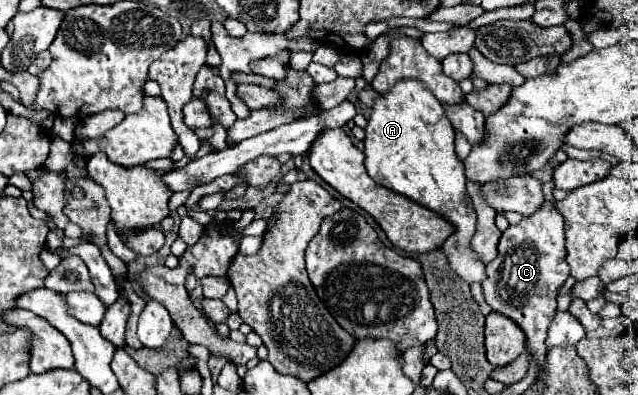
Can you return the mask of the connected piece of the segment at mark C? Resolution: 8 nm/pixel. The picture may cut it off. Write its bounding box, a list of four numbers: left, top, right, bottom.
[482,203,570,379]

